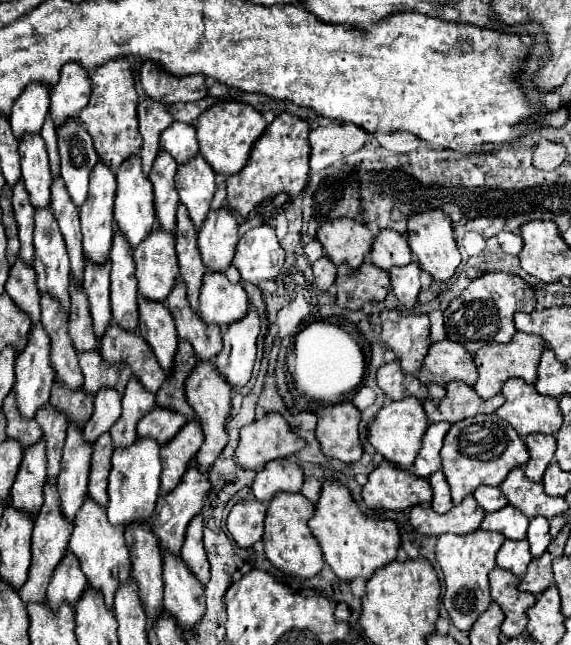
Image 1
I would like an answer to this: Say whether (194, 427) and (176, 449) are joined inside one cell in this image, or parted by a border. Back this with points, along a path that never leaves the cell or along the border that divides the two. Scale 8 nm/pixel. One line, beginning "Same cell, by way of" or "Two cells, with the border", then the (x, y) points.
Same cell, by way of (185, 438)

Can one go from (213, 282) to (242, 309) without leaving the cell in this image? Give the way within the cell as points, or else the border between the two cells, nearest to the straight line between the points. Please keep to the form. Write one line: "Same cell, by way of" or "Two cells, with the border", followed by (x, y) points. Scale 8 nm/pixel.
Same cell, by way of (212, 285)

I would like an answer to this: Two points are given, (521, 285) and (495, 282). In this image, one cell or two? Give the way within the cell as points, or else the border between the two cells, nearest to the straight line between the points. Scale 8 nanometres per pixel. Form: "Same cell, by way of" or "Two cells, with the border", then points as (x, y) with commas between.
Same cell, by way of (507, 288)

